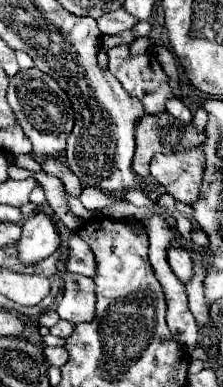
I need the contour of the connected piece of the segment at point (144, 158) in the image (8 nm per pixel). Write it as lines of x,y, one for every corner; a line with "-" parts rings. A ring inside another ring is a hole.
162,111
158,115
144,115
136,123
136,155
132,161
132,169
140,177
148,177
148,165
154,153
174,153
186,151
190,147
204,143
204,133
196,133
194,125
178,123
170,113

